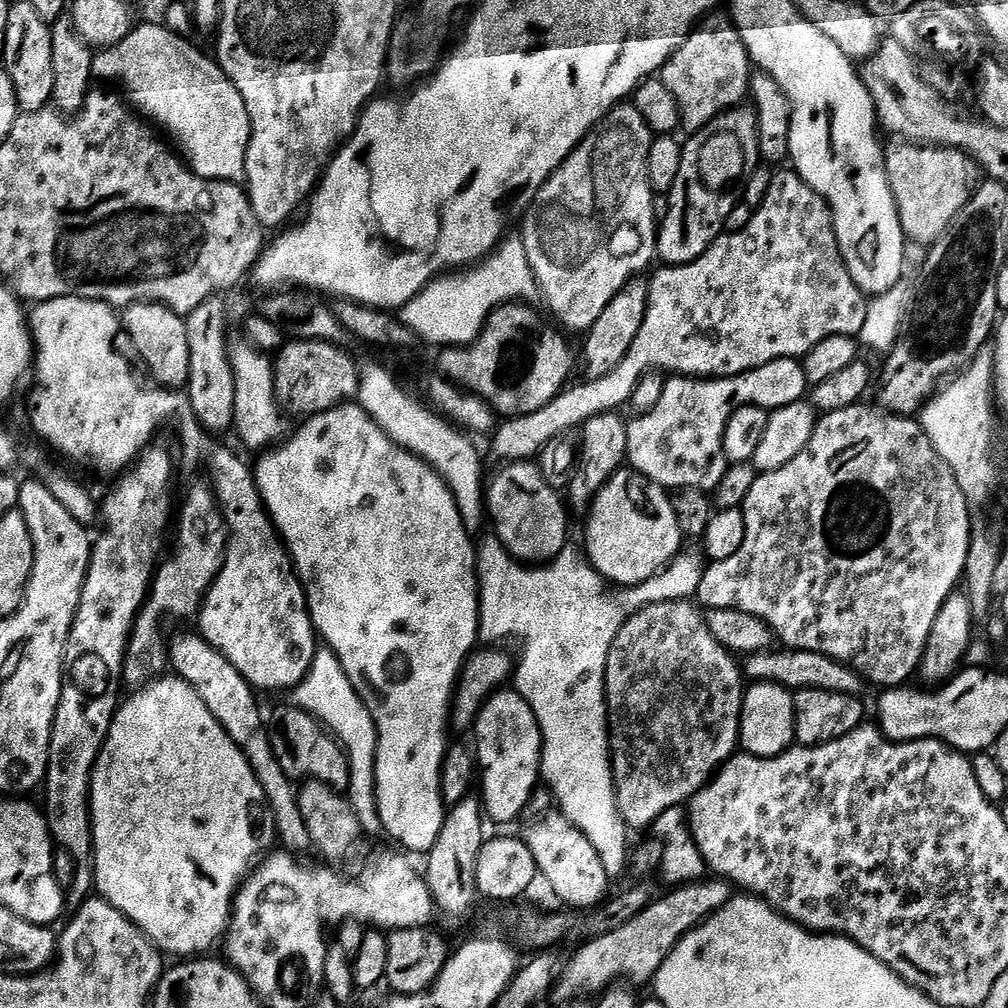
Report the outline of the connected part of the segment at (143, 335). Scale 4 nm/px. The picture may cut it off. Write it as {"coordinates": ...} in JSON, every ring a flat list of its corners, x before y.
{"coordinates":[[149,302,147,304,131,304,123,309,122,328,128,331,128,340,134,351,140,355,148,372,157,380,164,390,180,390,188,383,190,370,190,346,186,342,185,317,170,310,165,304]]}

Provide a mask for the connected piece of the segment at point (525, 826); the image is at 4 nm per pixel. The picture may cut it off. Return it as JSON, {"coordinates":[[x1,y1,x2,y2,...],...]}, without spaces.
{"coordinates":[[537,787,532,793,520,811,518,827,520,841,534,854,539,879,548,883,549,890,564,903,561,905,572,910,592,910,605,903,610,869,602,866,602,858,590,846,590,838,569,822,547,787]]}

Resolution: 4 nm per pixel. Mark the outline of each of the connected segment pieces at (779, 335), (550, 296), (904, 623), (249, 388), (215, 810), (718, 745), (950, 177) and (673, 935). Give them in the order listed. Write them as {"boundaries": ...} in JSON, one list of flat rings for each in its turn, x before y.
{"boundaries":[[[795,170,779,172,777,171,773,175,769,192,765,194,763,204,753,211,750,222,740,232,721,234,694,262,664,266,661,267,661,272,654,273,655,271,653,271,651,273,648,286,646,318,642,322,642,330,638,330,638,338,634,338,634,346,630,346,629,352,626,353,626,358,622,358,622,362,614,370,610,370,610,374,606,374,606,378,598,378,597,380,587,379,583,382,584,384,574,385,575,383,573,383,571,386,565,387,563,392,559,392,553,400,546,402,546,406,542,406,542,410,534,410,534,414,522,414,521,416,505,419,490,436,494,459,504,460,500,462,528,462,533,458,539,457,540,451,546,446,546,442,550,442,550,438,558,438,558,434,576,432,583,429,584,424,590,418,601,416,607,412,616,412,620,410,623,404,625,407,631,401,638,382,647,372,691,376,693,378,741,376,744,372,761,368,775,360,802,358,807,352,814,350,814,346,818,346,818,342,822,342,822,338,830,338,831,336,859,337,861,335,860,331,865,331,868,328,868,306,870,300,865,292,854,282,854,278,842,258,840,247,838,246,838,238,836,237,835,230,832,228,831,210,828,209,828,205,824,203,823,198,800,177,799,172]],[[621,102,617,104,588,131,586,138,582,138,582,142,569,154,566,162,562,162,562,166,558,166,558,170,554,170,552,177,541,186,534,198,534,202,528,207,527,212,522,217,522,225,524,224,524,233,522,233,524,249,536,279,539,295,542,297,542,300,544,296,549,310,566,327,573,328,574,331,580,332,579,334,587,333,588,328,594,326,594,322,598,322,598,314,602,314,602,310,606,310,606,306,610,306,610,298,614,298,614,294,618,294,618,290,622,290,622,286,626,286,626,282,637,279,641,274,644,274,644,271,647,273,649,271,648,263,657,259,656,233,658,231,658,223,654,218,656,207,652,201,654,193,650,186,650,178,646,174,646,158,650,158,650,146,653,139,654,133,652,129,646,126,642,114,638,114,638,110,631,103]],[[861,402,842,410,823,413,816,421,816,429,810,442,802,446,802,454,798,454,798,458,786,462,782,470,757,475,742,509,746,522,746,538,742,538,738,554,709,563,705,567,704,577,700,580,698,600,705,609,729,608,752,614,769,625,775,639,784,643,781,645,797,652,826,654,860,673,869,685,881,684,880,688,887,690,911,681,908,679,919,669,926,642,930,638,930,629,934,626,934,618,938,618,938,610,942,610,942,602,946,602,948,595,957,591,959,584,956,583,961,583,974,531,973,509,962,486,958,486,958,478,954,478,950,466,946,466,938,450,934,450,919,419,893,416,875,407,867,408,866,405,867,403]],[[233,339,228,346,230,370,234,376,234,422,236,436,255,454,263,453,285,439,284,420,280,404,276,401,276,370,274,360,267,351,261,351,247,339]],[[165,674,159,680,152,680,144,687,131,693,128,701,116,709,116,717,108,731,106,742,96,759,92,771,92,837,96,857,95,891,106,902,130,918,147,934,149,940,160,949,161,953,172,958,200,958,216,943,225,939,232,918,232,902,245,880,253,871,252,860,259,861,265,855,264,847,274,840,274,828,270,823,270,813,264,798,264,791,242,750,234,746,230,734,222,730,218,718,206,710,206,702,185,680,175,674]],[[667,600,661,604,647,604,641,612,635,612,624,623,622,630,618,630,608,651,604,695,608,706,608,746,612,758,612,781,616,787,616,805,620,811,620,819,628,825,629,829,651,829,656,819,666,814,666,810,687,805,692,796,698,794,698,790,707,786,708,781,719,772,722,765,730,757,737,755,740,739,740,711,746,691,746,680,742,675,742,668,737,657,710,634,710,630,704,624,704,615,705,613,695,603,687,600]],[[896,142,884,154,884,165,890,182,890,190,896,199,896,209,900,225,905,237,916,244,931,246,946,234,946,230,958,218,962,206,970,202,972,195,982,183,982,170,965,152,958,148,933,148,931,146,917,146,911,142]],[[705,878,695,884,682,884,671,889,669,896,653,899,642,914,630,918,610,934,591,937,565,963,556,981,554,996,568,1004,579,996,592,996,614,983,624,981,633,985,655,981,658,970,688,932,694,931,708,917,734,899,733,885,719,878]]]}

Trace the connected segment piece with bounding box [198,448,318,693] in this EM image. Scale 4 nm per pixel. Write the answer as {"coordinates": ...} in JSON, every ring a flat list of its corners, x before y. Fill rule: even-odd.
{"coordinates":[[228,448,216,452,214,491,228,524,228,551,224,554,224,569,210,586,204,596,204,605,200,607,199,635,218,649,253,689,261,693,284,692,287,688,288,691,295,690,306,678,318,651,318,633,308,612,308,595,300,583,292,557,264,507,253,469,249,465,247,468]]}

